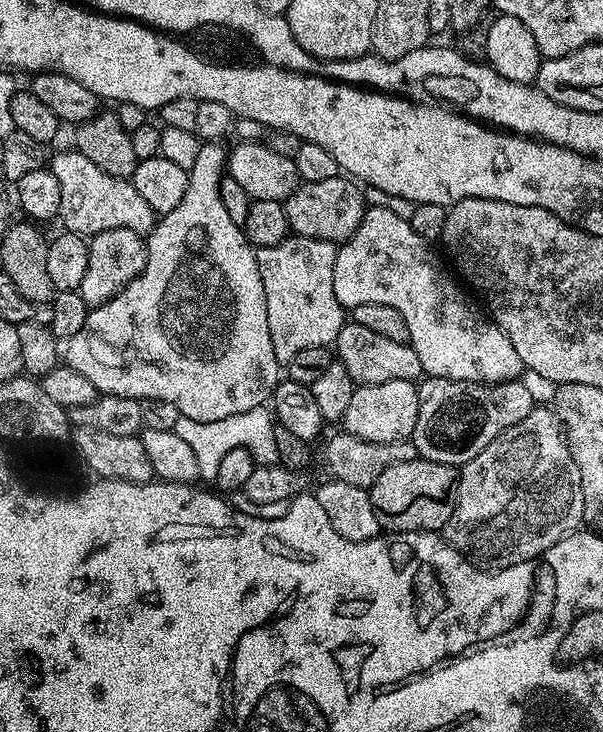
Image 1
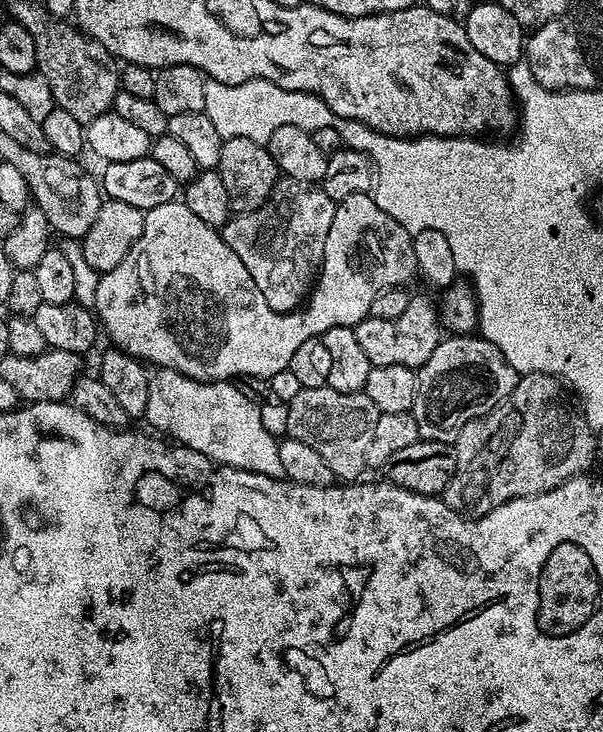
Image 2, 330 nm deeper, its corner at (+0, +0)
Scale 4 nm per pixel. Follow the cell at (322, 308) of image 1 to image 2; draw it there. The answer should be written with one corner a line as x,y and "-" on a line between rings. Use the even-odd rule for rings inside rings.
284,176
277,180
274,190
269,194
268,201
262,206
258,206
258,210
253,212
241,212
233,215
222,229
222,235
226,246
230,246
234,250
234,254
238,254
238,258
242,258
242,266
246,266
246,270
250,270
250,278
254,278
254,286
258,290
262,290
262,298
266,298
266,302
275,312
295,312
307,301
318,277
320,267
324,264
324,251
326,250
326,238
330,234
330,226
334,222
334,210
337,201
330,199
320,184
311,184
310,182
302,182
298,178
290,178

